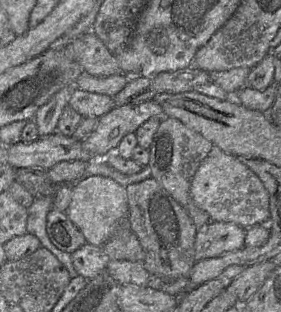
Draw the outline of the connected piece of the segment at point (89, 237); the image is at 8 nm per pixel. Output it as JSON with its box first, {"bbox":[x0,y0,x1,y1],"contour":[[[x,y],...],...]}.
{"bbox":[65,177,128,247],"contour":[[[86,177],[73,184],[71,201],[65,213],[81,231],[86,243],[101,247],[115,235],[118,226],[128,217],[126,189],[107,177]]]}

